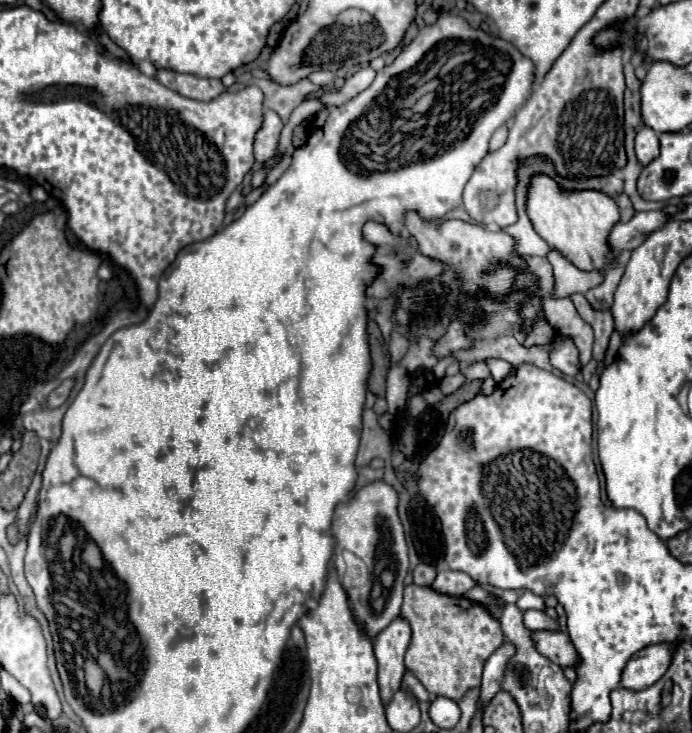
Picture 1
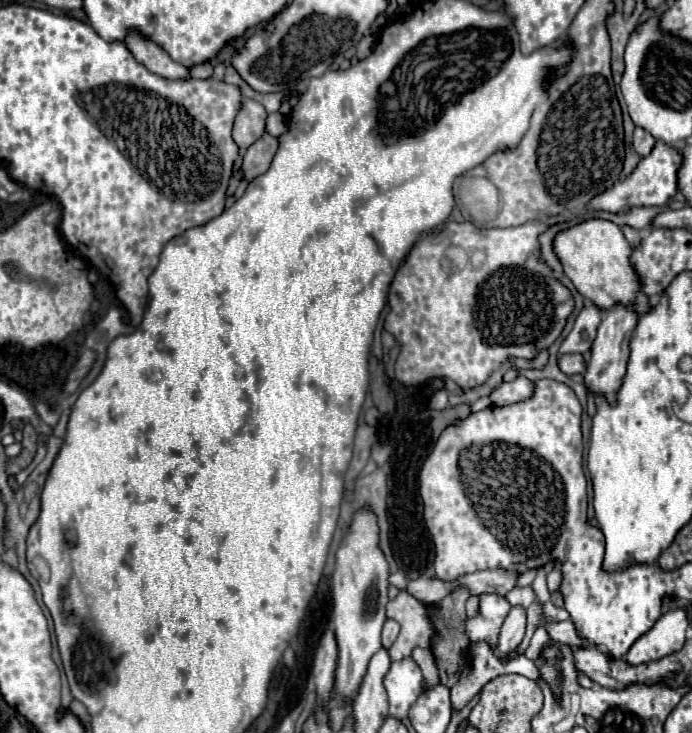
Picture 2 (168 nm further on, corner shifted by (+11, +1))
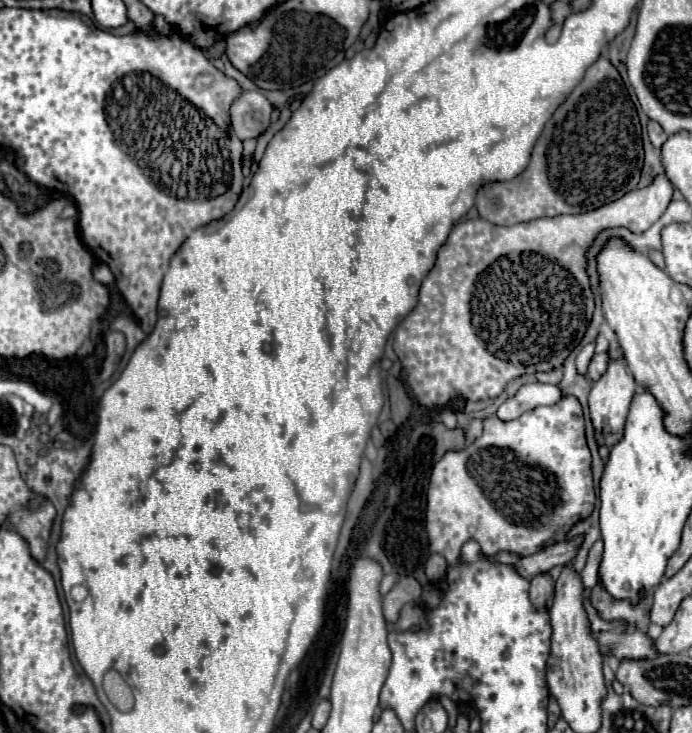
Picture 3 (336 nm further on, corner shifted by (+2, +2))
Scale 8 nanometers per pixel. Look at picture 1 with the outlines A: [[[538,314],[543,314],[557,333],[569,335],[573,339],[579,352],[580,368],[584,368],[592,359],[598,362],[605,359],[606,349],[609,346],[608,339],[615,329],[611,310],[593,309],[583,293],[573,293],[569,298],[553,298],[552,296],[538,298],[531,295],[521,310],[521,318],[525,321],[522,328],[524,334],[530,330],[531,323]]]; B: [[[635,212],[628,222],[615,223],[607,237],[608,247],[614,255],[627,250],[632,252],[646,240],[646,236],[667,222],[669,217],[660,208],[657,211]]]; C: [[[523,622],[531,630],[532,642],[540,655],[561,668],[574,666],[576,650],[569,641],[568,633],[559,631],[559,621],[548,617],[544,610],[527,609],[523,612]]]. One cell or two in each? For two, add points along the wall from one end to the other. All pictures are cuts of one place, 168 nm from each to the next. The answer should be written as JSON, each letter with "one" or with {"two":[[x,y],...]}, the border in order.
{"A":{"two":[[569,297],[575,311],[591,326],[593,335],[591,356],[593,358]]},"B":"one","C":{"two":[[531,630],[545,629],[558,630]]}}

